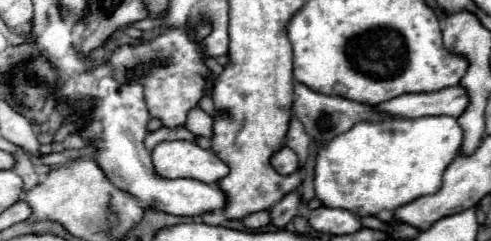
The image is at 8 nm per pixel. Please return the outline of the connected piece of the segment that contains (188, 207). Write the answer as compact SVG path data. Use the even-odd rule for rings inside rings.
M84 72L80 74L78 90L72 94L72 98L94 100L92 108L88 108L82 114L68 116L68 120L80 124L78 132L84 138L94 138L94 146L98 148L96 162L114 186L132 194L136 200L140 200L142 206L176 214L176 216L200 216L200 214L226 208L226 194L222 194L218 184L214 186L214 184L204 184L204 182L186 180L186 178L168 180L154 170L150 152L144 148L144 138L148 134L146 124L150 120L150 114L144 102L142 86L138 84L120 86L112 78L102 78L100 82L94 82L92 72Z

